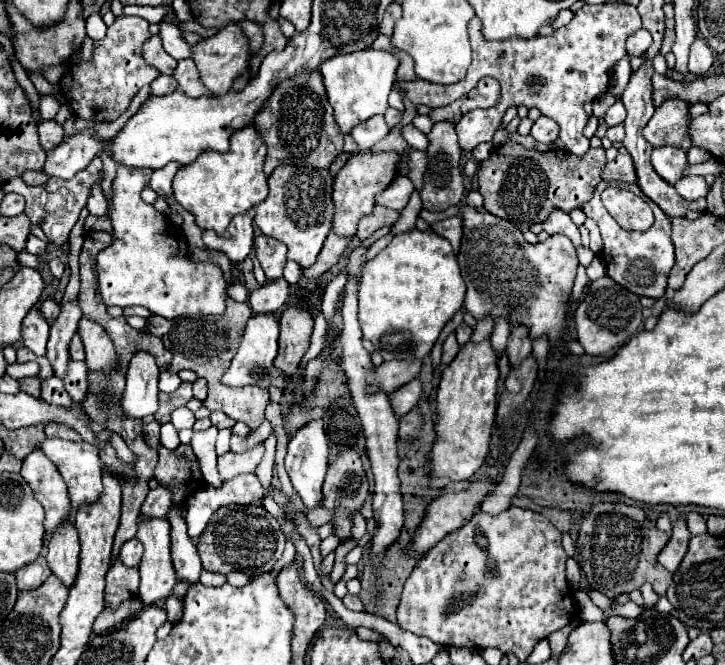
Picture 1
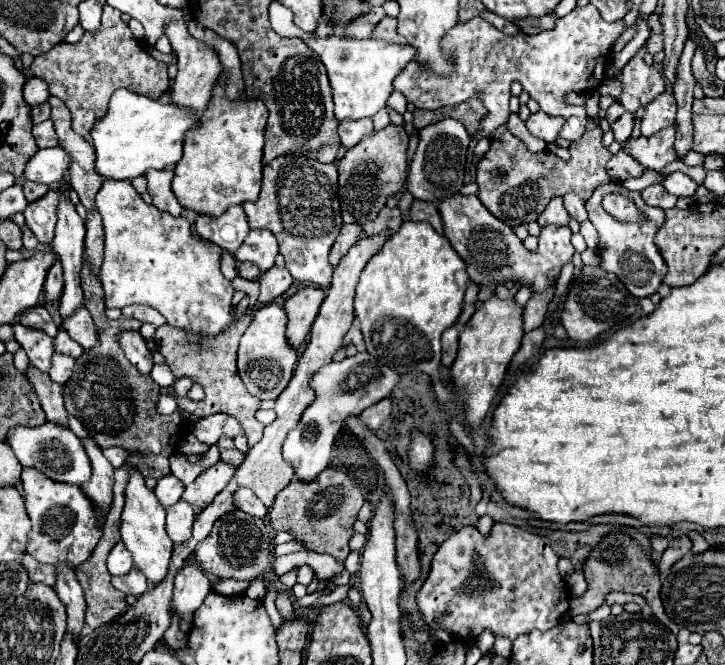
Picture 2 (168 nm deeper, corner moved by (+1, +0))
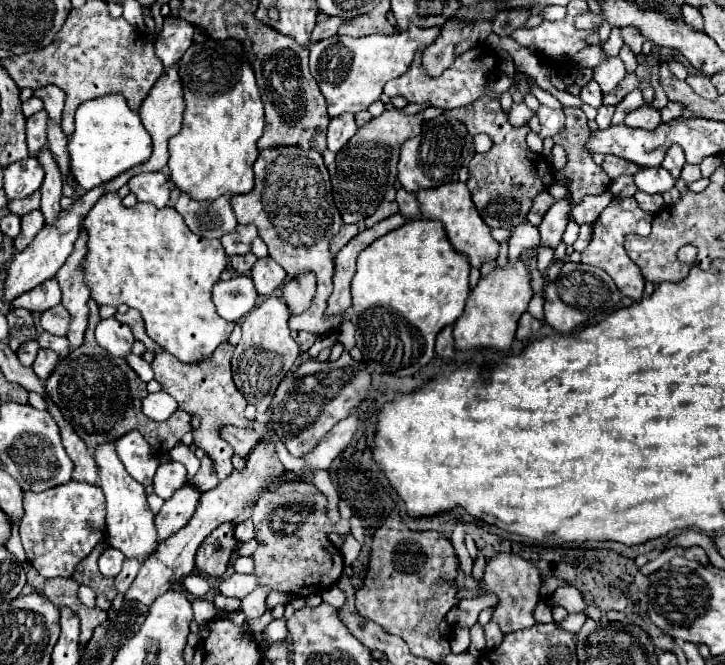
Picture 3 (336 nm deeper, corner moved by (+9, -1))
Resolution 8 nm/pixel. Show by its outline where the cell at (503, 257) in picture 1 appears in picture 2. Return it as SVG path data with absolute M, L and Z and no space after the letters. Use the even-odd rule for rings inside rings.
M449 196L437 204L445 236L457 254L467 262L469 280L487 286L491 282L505 284L507 280L517 284L527 284L531 290L545 290L551 282L557 280L561 266L571 262L573 246L571 246L571 230L569 226L545 226L539 234L539 250L525 250L523 242L513 234L513 230L501 220L493 218L493 214L481 204L477 196Z

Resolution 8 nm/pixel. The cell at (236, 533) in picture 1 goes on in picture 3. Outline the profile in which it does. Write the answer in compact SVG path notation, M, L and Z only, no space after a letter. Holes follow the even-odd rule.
M233 523L219 525L217 529L213 529L213 533L209 533L209 537L205 537L201 549L197 549L195 569L207 577L225 575L237 545L239 543L235 539Z

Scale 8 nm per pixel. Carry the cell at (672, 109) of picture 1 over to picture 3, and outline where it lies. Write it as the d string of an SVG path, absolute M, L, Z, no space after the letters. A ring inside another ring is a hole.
M643 105L637 107L633 113L629 113L625 117L625 125L627 127L641 127L641 129L655 129L661 123L661 111L651 107L651 105Z

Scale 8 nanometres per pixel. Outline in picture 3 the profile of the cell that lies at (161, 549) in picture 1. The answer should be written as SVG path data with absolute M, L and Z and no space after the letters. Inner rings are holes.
M103 443L95 449L95 461L99 467L99 485L105 493L107 499L107 541L111 547L119 549L125 557L145 561L151 557L157 547L157 527L155 527L155 515L149 509L147 497L145 497L145 487L129 477L125 465L115 453L115 445Z

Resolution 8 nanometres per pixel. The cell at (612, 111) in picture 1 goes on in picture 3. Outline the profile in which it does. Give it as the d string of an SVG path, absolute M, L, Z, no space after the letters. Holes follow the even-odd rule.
M601 105L599 107L599 115L597 115L597 125L601 127L601 129L607 129L609 125L611 125L611 117L613 117L613 111L615 111L615 107L607 107L607 105Z

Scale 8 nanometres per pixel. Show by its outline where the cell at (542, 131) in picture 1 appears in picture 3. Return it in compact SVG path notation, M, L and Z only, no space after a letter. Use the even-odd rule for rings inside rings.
M521 103L521 105L513 105L511 111L507 113L507 117L509 117L509 123L513 127L525 127L525 125L529 125L529 119L533 117L533 111L525 103Z

